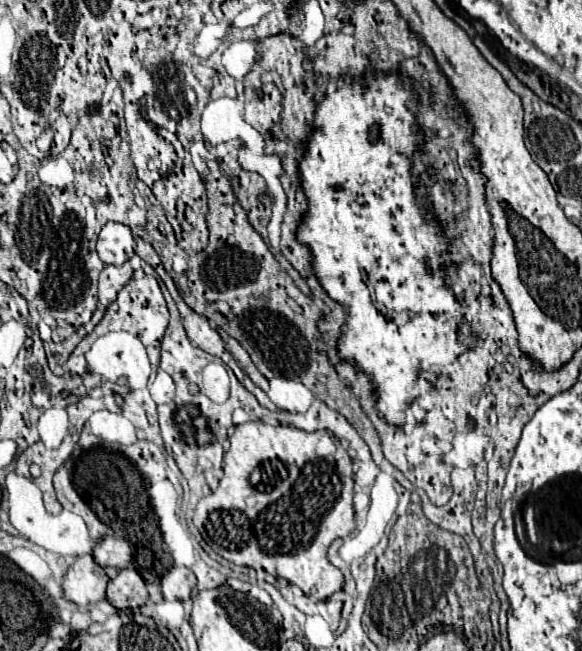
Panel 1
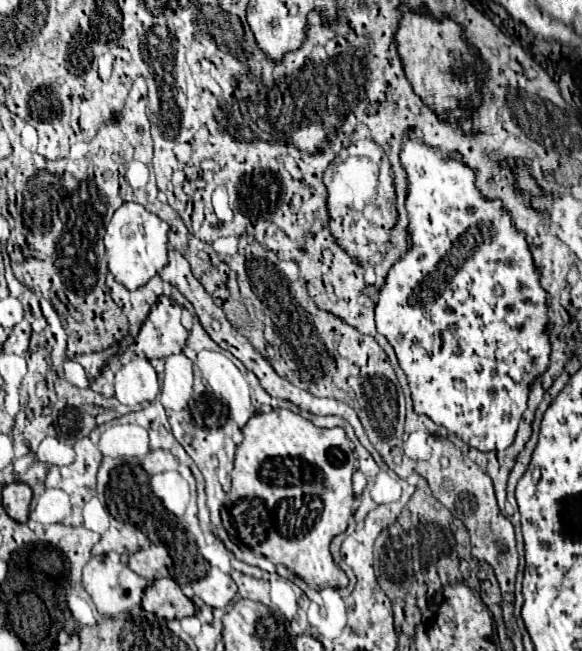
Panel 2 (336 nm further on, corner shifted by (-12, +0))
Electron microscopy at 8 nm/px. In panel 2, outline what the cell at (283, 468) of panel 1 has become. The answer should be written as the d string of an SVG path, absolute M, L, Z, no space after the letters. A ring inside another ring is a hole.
M272 410L268 414L256 414L248 420L248 424L242 428L244 440L242 444L236 448L236 460L234 460L234 470L232 470L232 490L228 492L228 498L232 502L232 506L228 508L228 518L226 518L226 530L230 532L230 536L234 540L238 540L240 544L248 546L250 550L254 550L256 554L262 554L270 560L275 567L283 565L290 572L294 572L296 576L300 576L308 586L312 588L344 588L348 584L348 578L344 574L342 568L336 566L336 562L332 560L330 554L330 542L336 534L344 532L348 528L348 520L354 514L354 492L352 492L352 474L354 474L354 466L356 466L356 458L354 452L350 448L350 440L346 438L346 432L342 428L318 428L314 426L310 420L302 418L300 414L294 414L290 410Z

